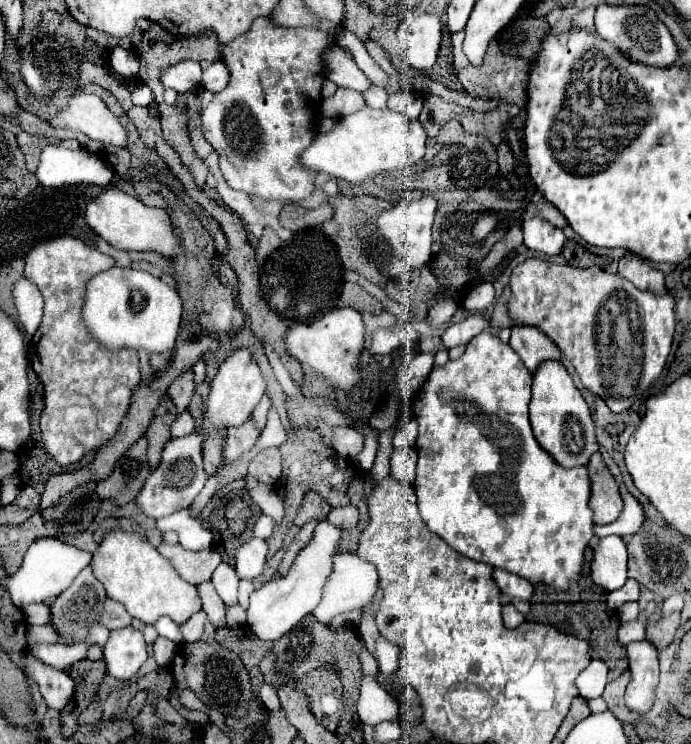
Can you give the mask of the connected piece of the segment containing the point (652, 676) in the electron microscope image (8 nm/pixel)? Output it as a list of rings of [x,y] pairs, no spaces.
[[[644,639],[626,645],[626,659],[632,673],[632,681],[626,689],[626,703],[632,711],[644,713],[652,705],[658,683],[658,651],[650,641]]]

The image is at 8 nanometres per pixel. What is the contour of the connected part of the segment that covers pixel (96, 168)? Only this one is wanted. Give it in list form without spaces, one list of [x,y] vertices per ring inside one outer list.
[[[46,145],[36,169],[36,179],[44,187],[62,185],[98,185],[112,183],[112,169],[98,155],[84,149],[66,149],[60,145]]]

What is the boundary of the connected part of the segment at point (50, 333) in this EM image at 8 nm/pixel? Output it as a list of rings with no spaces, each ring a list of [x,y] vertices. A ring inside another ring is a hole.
[[[58,237],[58,239],[46,241],[42,245],[36,245],[34,251],[26,255],[24,275],[30,277],[30,281],[38,285],[46,301],[42,323],[30,341],[30,363],[40,383],[44,385],[44,411],[40,415],[42,443],[46,453],[62,467],[78,463],[86,453],[96,451],[98,447],[102,447],[106,441],[110,441],[116,435],[120,421],[130,407],[132,389],[140,381],[136,351],[124,349],[124,351],[118,351],[118,355],[108,353],[102,345],[98,345],[98,341],[94,341],[94,337],[86,331],[86,325],[82,323],[82,303],[84,303],[86,283],[94,275],[108,271],[112,267],[114,267],[112,257],[100,253],[98,249],[74,237]]]

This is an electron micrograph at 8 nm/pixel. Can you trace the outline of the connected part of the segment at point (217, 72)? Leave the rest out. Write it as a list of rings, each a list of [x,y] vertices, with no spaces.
[[[214,61],[202,75],[202,85],[212,91],[212,93],[220,93],[230,79],[230,71],[226,67],[224,61]]]

